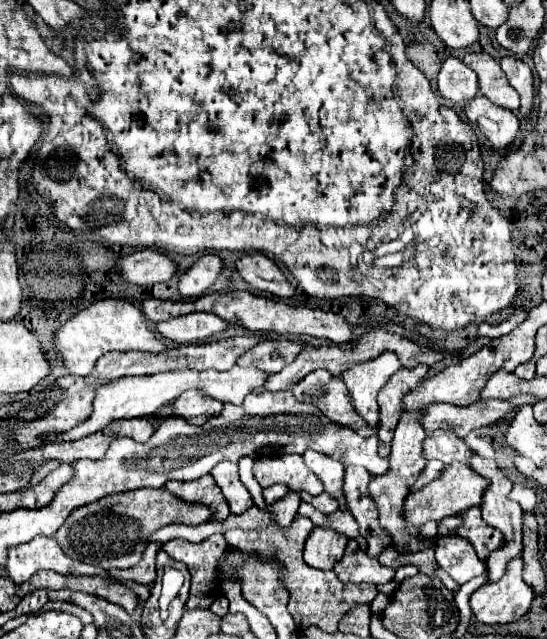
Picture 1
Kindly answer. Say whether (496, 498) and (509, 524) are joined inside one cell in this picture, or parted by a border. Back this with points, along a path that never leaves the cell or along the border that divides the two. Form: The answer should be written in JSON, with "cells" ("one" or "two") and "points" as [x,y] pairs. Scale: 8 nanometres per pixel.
{"cells":"one","points":[[503,511]]}

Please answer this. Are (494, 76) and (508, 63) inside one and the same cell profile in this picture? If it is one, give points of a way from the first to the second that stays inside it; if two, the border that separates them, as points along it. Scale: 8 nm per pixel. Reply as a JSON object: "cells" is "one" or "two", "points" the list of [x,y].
{"cells":"two","points":[[499,61],[502,71],[504,71],[505,76],[508,78],[508,83],[514,89],[516,89],[521,99],[520,108],[516,113]]}

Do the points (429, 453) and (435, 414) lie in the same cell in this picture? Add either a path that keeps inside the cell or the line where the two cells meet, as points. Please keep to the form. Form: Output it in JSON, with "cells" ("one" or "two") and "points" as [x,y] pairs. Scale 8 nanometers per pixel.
{"cells":"two","points":[[429,434],[433,434],[434,431],[443,429],[455,433],[458,437],[461,437],[464,440]]}

